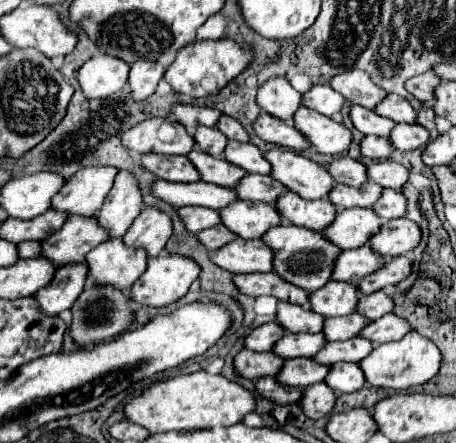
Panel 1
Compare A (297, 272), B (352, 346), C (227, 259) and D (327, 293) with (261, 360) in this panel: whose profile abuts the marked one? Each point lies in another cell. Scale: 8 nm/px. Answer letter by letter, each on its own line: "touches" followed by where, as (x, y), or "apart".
A: apart
B: apart
C: apart
D: apart

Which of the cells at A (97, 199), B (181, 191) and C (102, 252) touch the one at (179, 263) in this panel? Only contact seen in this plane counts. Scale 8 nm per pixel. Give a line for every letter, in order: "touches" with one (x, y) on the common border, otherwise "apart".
A: apart
B: apart
C: touches (141, 275)

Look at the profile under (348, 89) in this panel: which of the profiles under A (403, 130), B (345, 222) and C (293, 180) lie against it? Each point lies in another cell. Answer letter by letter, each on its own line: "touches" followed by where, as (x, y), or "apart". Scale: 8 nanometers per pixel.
A: apart
B: apart
C: apart

